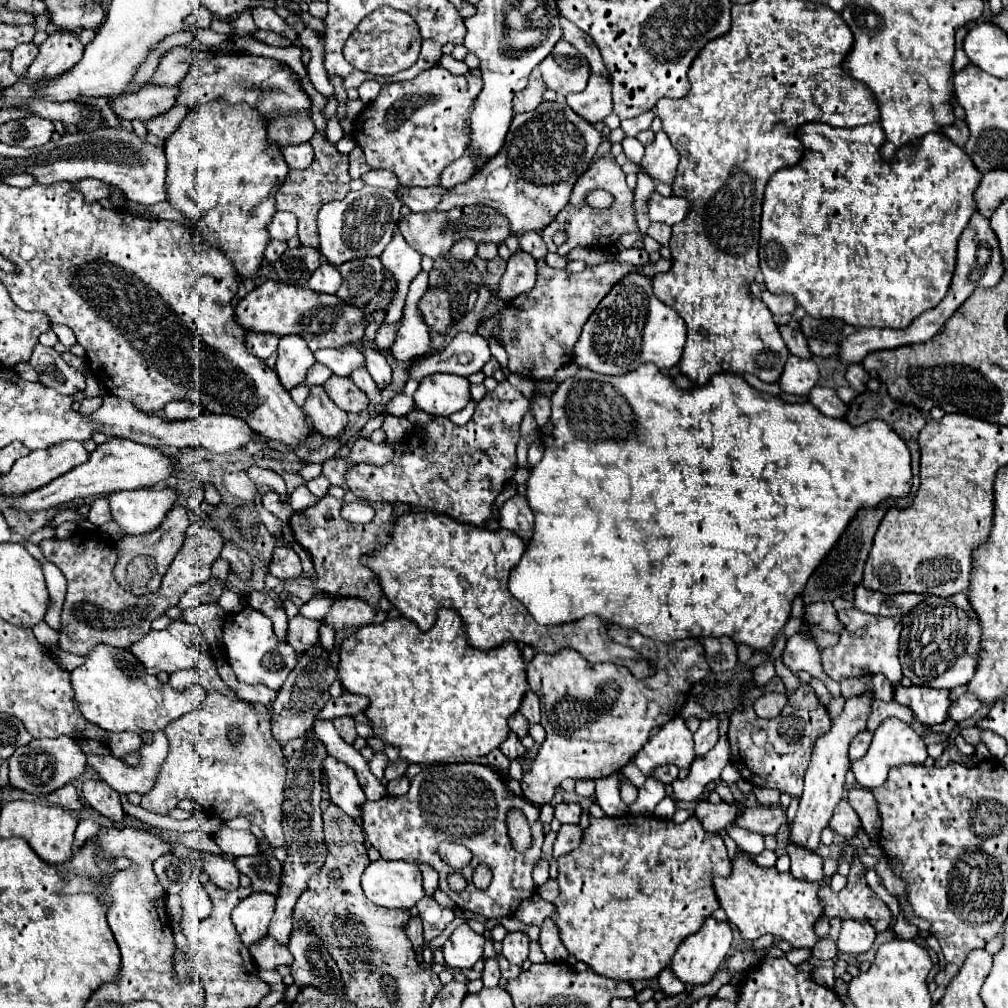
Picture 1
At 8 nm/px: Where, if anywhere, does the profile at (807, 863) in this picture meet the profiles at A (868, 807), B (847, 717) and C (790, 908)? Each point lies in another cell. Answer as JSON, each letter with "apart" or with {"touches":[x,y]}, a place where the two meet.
{"A":"apart","B":{"touches":[801,847]},"C":{"touches":[803,880]}}

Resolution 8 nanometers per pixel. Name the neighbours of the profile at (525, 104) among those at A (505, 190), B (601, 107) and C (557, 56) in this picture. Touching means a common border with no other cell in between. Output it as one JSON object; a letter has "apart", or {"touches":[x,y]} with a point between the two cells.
{"A":{"touches":[528,110]},"B":"apart","C":{"touches":[542,77]}}

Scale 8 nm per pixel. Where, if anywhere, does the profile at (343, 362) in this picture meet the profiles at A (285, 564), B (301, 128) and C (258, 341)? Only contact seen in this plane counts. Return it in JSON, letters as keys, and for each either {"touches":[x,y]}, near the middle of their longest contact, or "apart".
{"A":"apart","B":"apart","C":"apart"}

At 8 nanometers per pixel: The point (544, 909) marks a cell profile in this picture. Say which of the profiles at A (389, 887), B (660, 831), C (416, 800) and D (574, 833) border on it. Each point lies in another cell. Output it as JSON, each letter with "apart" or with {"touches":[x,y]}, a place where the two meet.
{"A":"apart","B":{"touches":[554,909]},"C":{"touches":[522,901]},"D":"apart"}

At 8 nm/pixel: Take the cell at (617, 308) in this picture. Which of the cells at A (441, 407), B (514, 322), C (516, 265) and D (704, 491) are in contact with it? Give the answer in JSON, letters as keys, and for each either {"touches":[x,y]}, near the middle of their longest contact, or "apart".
{"A":"apart","B":{"touches":[600,301]},"C":"apart","D":{"touches":[624,372]}}

